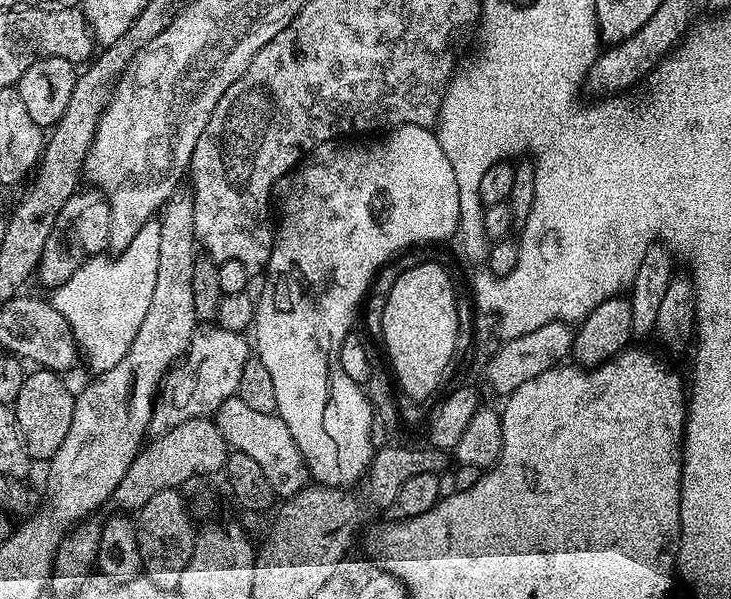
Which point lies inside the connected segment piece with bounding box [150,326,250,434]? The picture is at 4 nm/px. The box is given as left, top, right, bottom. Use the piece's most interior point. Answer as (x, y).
(208, 373)

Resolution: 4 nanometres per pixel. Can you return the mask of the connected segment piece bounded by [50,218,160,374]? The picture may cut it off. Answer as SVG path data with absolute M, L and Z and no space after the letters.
M159 219L148 220L138 234L134 234L134 240L126 250L113 255L113 260L107 260L108 256L93 255L85 259L67 278L66 282L53 287L50 294L50 302L66 318L70 326L72 336L77 345L89 356L88 364L93 368L93 373L99 374L118 366L120 359L130 350L134 342L134 336L140 326L142 318L146 318L146 310L150 310L150 298L154 295L154 282L158 278L158 234L160 233Z

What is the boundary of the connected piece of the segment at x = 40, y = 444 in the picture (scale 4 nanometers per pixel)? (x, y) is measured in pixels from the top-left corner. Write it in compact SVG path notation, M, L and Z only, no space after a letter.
M36 368L25 375L22 390L18 390L18 398L14 405L16 421L20 427L20 437L24 439L26 450L33 461L51 460L70 430L76 396L64 385L64 379L61 373L51 372L49 368Z

